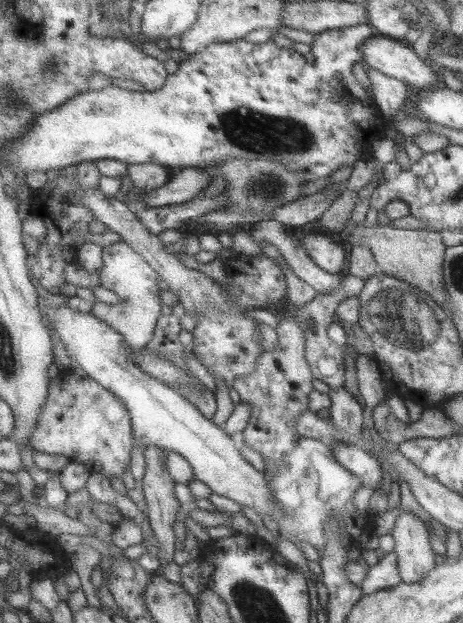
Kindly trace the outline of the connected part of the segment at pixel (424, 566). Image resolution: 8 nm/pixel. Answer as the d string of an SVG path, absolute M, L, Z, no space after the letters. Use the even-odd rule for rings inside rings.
M401 510L392 536L402 582L412 584L425 580L426 575L439 562L439 556L431 549L428 524L416 515Z

